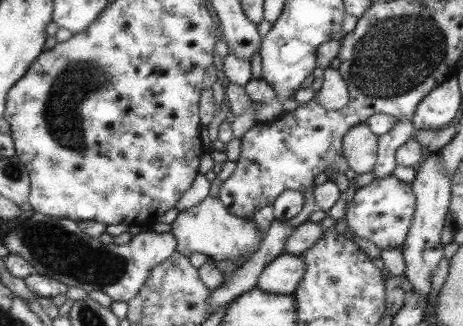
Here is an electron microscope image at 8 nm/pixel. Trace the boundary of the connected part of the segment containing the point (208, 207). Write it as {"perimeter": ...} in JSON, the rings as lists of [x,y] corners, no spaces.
{"perimeter":[[[226,160],[220,173],[210,182],[210,193],[205,199],[200,204],[180,212],[171,224],[172,234],[179,242],[177,251],[180,254],[192,256],[194,252],[200,252],[213,260],[235,260],[238,269],[261,247],[267,232],[262,232],[258,224],[250,218],[231,213],[220,197],[223,184],[235,174],[236,169],[237,161]]]}

